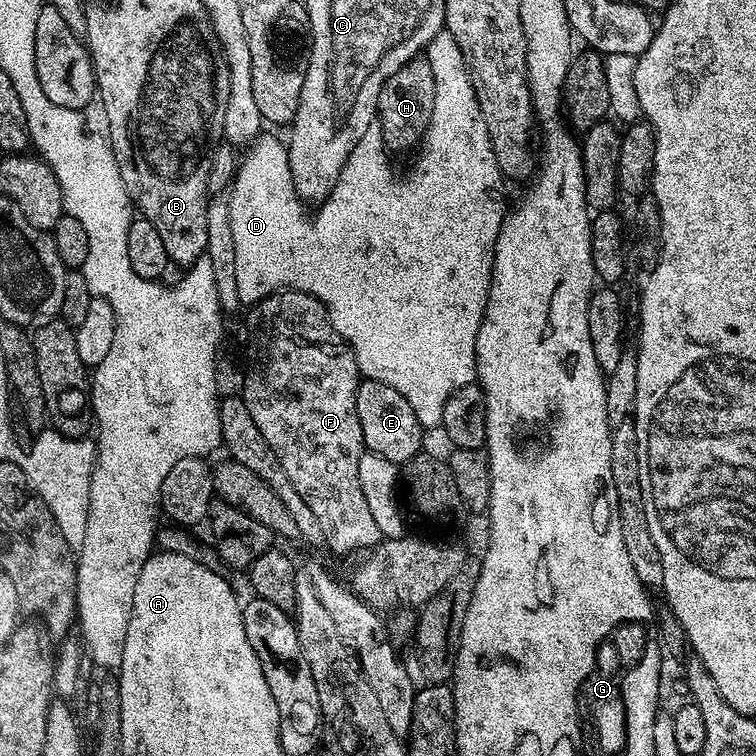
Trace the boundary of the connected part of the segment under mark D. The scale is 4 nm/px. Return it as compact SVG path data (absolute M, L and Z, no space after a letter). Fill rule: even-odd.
M448 31L439 32L431 40L426 49L426 58L430 62L430 70L434 70L434 110L430 118L430 126L426 130L422 143L419 145L420 157L412 164L412 169L405 176L392 176L392 168L388 165L390 153L384 142L384 133L379 123L373 122L366 134L358 138L358 146L350 150L350 158L342 166L338 174L338 182L334 190L319 205L316 216L310 216L305 201L296 192L290 174L289 154L287 145L279 135L272 139L272 164L268 164L268 176L244 176L237 172L228 194L230 206L230 224L234 239L234 271L238 296L241 305L251 306L264 300L270 293L278 291L296 291L309 293L324 303L328 311L328 320L338 330L338 334L346 343L352 345L352 353L356 365L360 367L361 377L378 382L386 382L386 386L394 386L410 407L418 422L426 430L439 429L444 423L444 411L450 394L462 390L462 386L476 380L476 343L478 342L478 326L482 326L484 311L488 305L488 291L492 285L492 267L494 266L494 250L498 242L498 230L506 215L504 208L504 184L500 175L500 167L494 158L494 150L490 146L490 134L486 134L486 118L482 118L482 110L478 106L478 98L474 94L472 79L468 73L466 62L462 58L462 50L458 50L458 42ZM280 156L284 156L284 180L276 180L280 176Z

